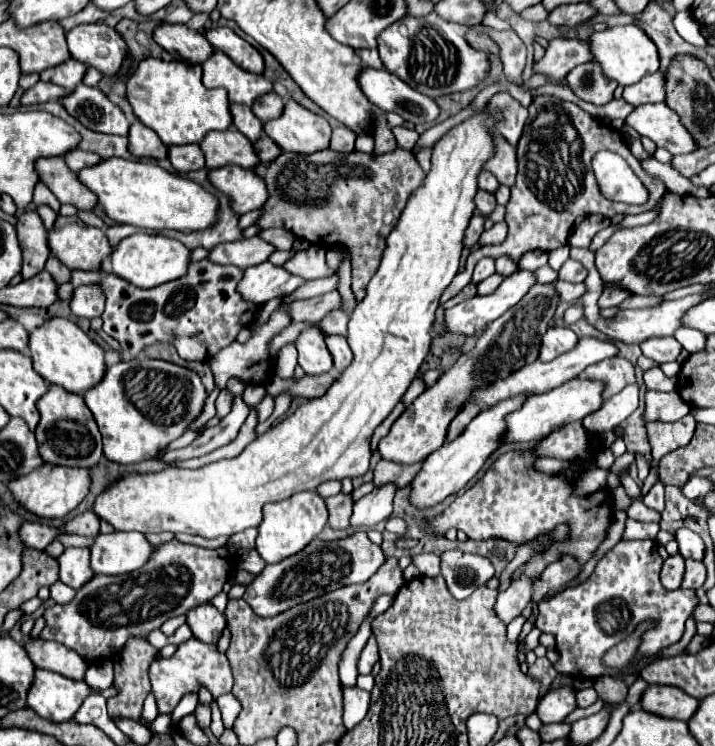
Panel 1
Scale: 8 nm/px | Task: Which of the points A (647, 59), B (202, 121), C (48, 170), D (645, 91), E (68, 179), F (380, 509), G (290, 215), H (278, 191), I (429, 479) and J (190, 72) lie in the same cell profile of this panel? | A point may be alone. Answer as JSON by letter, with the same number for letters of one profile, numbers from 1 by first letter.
{"A":1,"B":2,"C":3,"D":4,"E":3,"F":5,"G":6,"H":6,"I":7,"J":2}

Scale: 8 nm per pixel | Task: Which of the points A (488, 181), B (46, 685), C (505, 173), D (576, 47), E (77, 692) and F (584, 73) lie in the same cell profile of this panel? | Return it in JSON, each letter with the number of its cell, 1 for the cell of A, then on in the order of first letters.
{"A":1,"B":2,"C":3,"D":4,"E":2,"F":5}

